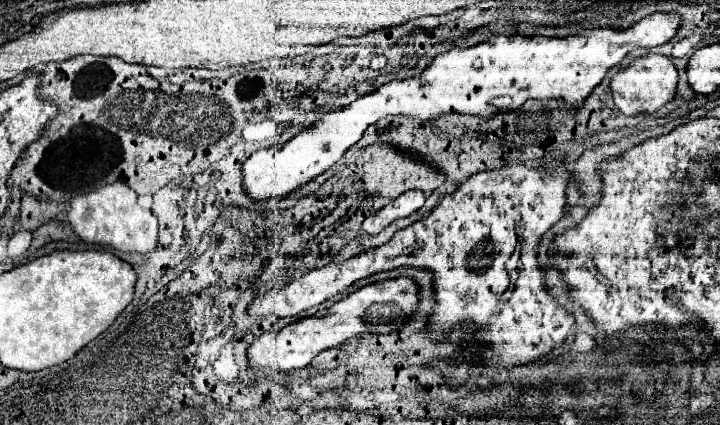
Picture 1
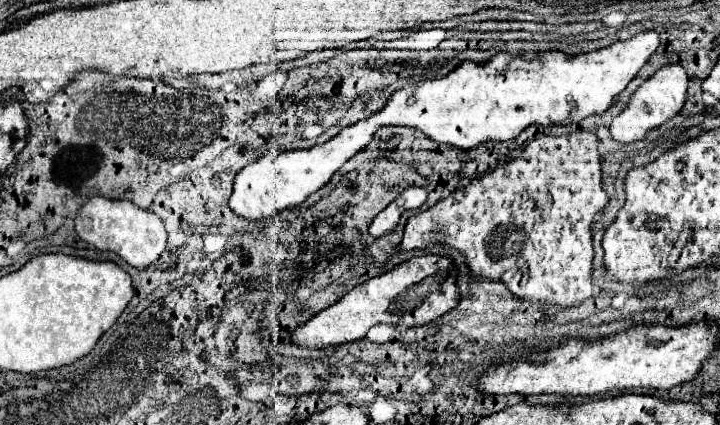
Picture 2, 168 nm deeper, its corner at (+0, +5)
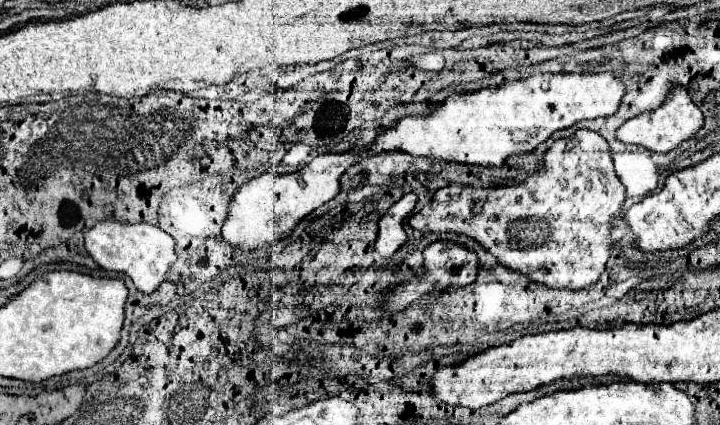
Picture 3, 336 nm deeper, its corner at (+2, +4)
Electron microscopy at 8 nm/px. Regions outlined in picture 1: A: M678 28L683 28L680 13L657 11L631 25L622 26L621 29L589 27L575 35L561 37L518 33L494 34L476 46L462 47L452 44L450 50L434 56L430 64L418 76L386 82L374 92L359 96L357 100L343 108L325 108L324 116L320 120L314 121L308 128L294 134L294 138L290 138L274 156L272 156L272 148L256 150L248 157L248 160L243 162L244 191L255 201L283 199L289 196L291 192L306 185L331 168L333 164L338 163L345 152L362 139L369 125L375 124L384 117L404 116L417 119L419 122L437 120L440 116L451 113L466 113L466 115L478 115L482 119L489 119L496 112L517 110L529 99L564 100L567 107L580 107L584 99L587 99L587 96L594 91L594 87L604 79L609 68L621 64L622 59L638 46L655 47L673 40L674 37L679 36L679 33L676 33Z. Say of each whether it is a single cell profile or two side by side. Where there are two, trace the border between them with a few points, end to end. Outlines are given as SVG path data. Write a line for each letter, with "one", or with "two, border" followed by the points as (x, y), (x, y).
A: one

